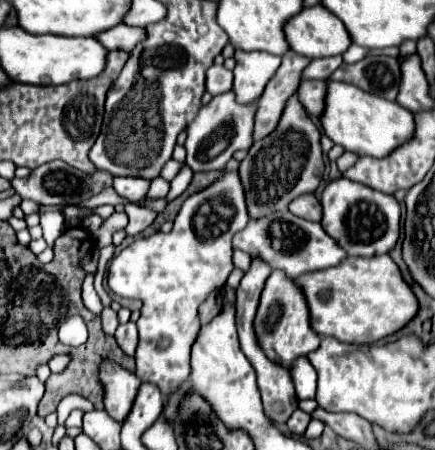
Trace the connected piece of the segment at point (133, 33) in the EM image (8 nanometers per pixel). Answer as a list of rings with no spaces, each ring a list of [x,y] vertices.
[[[115,25],[113,29],[107,29],[103,33],[97,33],[95,39],[109,51],[113,49],[133,49],[133,45],[137,45],[137,41],[145,35],[143,29],[139,27],[129,27],[129,25]]]

